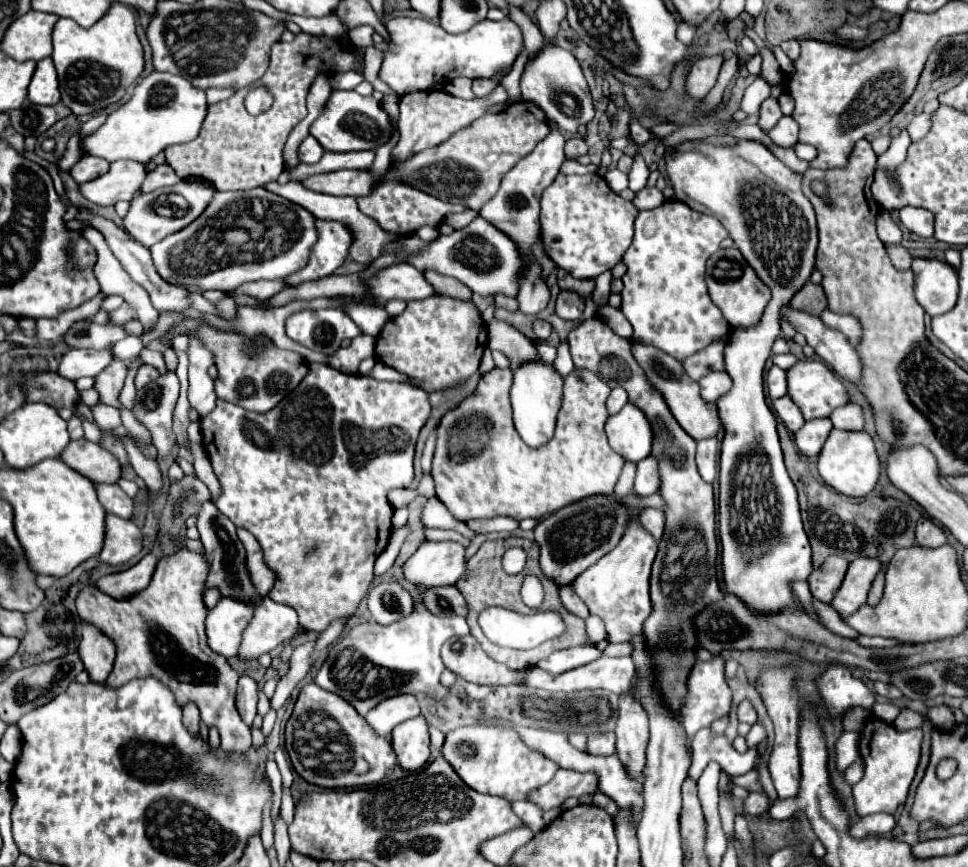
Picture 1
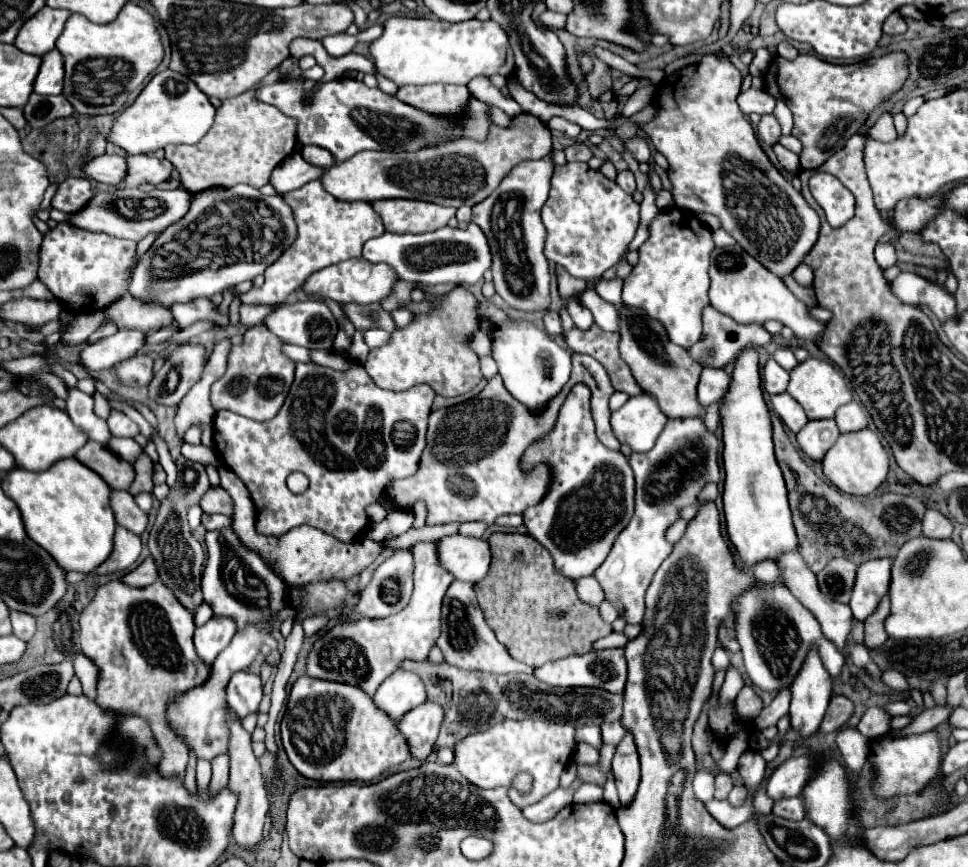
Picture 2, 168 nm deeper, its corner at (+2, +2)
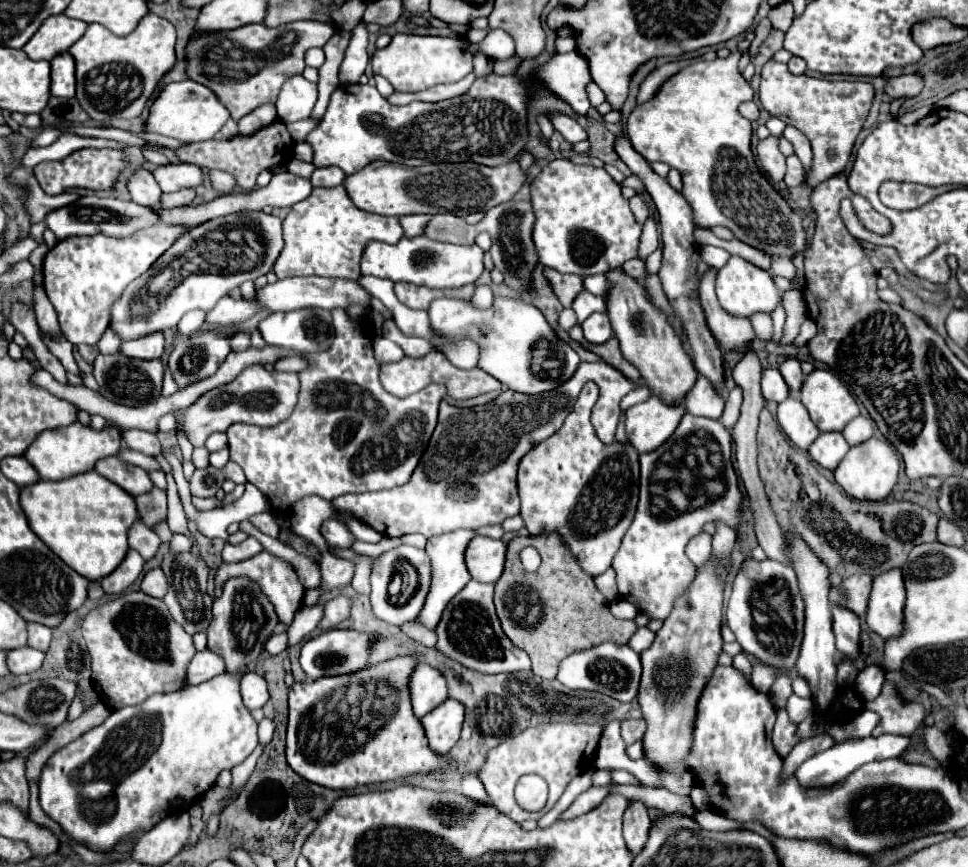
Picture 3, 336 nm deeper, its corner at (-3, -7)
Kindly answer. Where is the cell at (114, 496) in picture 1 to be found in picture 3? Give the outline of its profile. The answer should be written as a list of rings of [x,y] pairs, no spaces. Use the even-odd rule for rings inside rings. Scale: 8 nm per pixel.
[[[137,520],[129,528],[129,548],[137,550],[145,560],[151,560],[155,556],[159,544],[161,544],[161,538],[149,526],[145,526],[141,520]]]

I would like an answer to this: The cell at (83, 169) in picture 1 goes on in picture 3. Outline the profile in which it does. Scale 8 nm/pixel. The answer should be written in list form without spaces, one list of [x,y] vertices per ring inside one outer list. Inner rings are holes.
[[[137,170],[129,180],[127,180],[127,190],[131,194],[131,200],[141,204],[141,206],[155,206],[159,204],[161,188],[153,180],[149,170]]]

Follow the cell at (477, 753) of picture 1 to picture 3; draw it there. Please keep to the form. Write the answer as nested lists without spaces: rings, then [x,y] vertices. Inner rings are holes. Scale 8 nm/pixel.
[[[573,722],[543,724],[543,726],[527,728],[527,730],[519,732],[517,736],[511,736],[505,742],[501,742],[499,746],[491,748],[485,758],[483,768],[477,772],[491,804],[497,810],[501,810],[503,814],[507,814],[509,818],[513,818],[515,822],[529,820],[533,814],[525,812],[517,806],[517,802],[513,798],[513,788],[515,788],[515,782],[523,774],[539,774],[549,784],[549,800],[543,810],[535,812],[535,820],[545,816],[555,806],[555,802],[561,798],[561,794],[563,794],[565,786],[571,782],[571,778],[575,778],[583,770],[591,768],[593,756],[597,750],[597,742],[601,738],[601,730],[603,730],[603,726],[599,726],[599,724],[573,724]]]

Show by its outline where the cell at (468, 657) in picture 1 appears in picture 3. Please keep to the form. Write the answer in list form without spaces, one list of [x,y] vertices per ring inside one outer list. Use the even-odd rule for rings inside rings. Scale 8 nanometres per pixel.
[[[471,580],[445,608],[445,614],[437,626],[437,650],[461,666],[481,674],[511,674],[517,670],[529,670],[529,656],[511,644],[503,634],[493,606],[493,586]]]

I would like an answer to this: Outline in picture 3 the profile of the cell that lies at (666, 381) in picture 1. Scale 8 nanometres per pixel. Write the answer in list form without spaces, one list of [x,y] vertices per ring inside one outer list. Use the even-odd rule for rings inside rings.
[[[613,270],[613,274],[607,274],[607,278],[615,286],[613,294],[609,294],[607,298],[609,320],[619,340],[623,358],[641,372],[641,378],[653,396],[657,396],[669,406],[683,404],[685,396],[695,386],[699,372],[691,356],[683,348],[681,338],[669,326],[667,318],[661,312],[657,312],[657,308],[645,298],[645,290],[637,280],[625,276],[621,270]]]

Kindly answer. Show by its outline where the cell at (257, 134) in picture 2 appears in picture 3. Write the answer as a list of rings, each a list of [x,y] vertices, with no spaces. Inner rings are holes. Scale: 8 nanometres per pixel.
[[[277,120],[261,130],[257,130],[255,134],[237,134],[231,140],[211,140],[211,142],[197,142],[197,144],[187,144],[187,146],[179,146],[175,150],[175,158],[183,164],[193,164],[201,170],[223,170],[227,174],[231,174],[237,182],[237,188],[243,192],[251,192],[257,184],[257,176],[263,170],[271,170],[273,166],[283,166],[293,158],[293,148],[295,142],[285,126],[285,122]]]

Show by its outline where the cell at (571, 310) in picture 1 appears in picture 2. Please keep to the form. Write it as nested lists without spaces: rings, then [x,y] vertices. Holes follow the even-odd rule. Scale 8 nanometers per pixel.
[[[568,299],[568,311],[570,311],[570,315],[572,315],[578,329],[590,329],[592,327],[592,323],[594,323],[592,313],[588,309],[584,309],[578,301]]]

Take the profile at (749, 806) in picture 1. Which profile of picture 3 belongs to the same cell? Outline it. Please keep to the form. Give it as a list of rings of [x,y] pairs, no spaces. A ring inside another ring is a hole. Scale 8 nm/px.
[[[883,734],[879,738],[863,738],[863,740],[845,740],[841,744],[835,744],[833,748],[815,754],[813,758],[809,758],[807,762],[803,762],[797,770],[795,770],[795,778],[803,788],[825,788],[825,786],[835,786],[839,784],[843,778],[847,778],[853,770],[857,770],[859,766],[867,764],[867,762],[875,762],[875,760],[889,760],[889,758],[899,758],[907,746],[911,744],[911,738],[907,736],[891,736],[891,734]]]

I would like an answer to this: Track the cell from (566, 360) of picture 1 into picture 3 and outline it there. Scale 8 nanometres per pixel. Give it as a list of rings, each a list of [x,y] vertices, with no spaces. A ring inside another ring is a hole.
[[[585,290],[585,294],[577,296],[577,302],[573,302],[573,310],[577,314],[577,324],[583,324],[585,318],[589,318],[595,312],[607,314],[607,300],[605,298],[597,298],[595,294],[589,294]]]

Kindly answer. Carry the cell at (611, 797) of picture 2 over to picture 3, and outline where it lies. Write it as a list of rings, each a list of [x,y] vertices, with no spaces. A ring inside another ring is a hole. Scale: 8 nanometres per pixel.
[[[613,770],[611,772],[611,782],[613,784],[637,784],[639,780],[633,774],[625,772],[625,770]]]

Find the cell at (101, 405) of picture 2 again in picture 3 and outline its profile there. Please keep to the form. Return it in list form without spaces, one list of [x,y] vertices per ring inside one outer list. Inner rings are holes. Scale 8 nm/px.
[[[73,422],[65,428],[61,426],[55,430],[41,432],[35,438],[35,442],[25,450],[23,456],[39,472],[41,480],[63,480],[63,478],[69,478],[73,474],[93,470],[97,460],[117,454],[119,448],[121,448],[121,444],[119,444],[117,428],[105,428],[105,430],[97,432],[89,426],[83,426],[81,422]]]

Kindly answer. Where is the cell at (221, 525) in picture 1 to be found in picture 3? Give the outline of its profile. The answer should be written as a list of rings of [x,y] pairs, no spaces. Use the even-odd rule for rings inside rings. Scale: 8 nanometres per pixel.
[[[247,576],[229,578],[223,586],[223,594],[213,602],[213,620],[207,628],[207,646],[217,650],[225,658],[227,670],[233,672],[239,670],[239,666],[249,666],[261,656],[265,642],[277,624],[277,612],[257,582]]]

